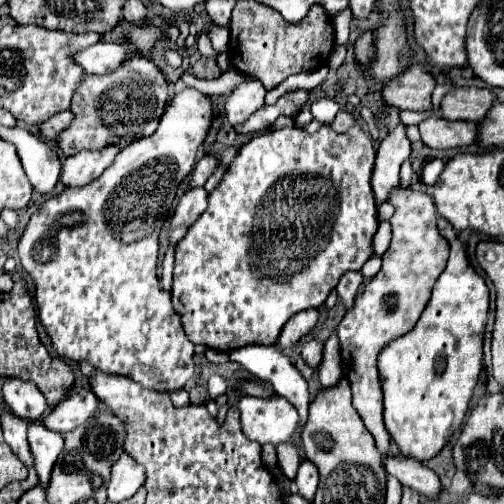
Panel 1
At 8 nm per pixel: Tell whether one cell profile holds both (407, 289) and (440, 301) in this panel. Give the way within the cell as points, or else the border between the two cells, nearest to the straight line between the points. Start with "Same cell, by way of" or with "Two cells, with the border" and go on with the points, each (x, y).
Two cells, with the border (391, 342), (410, 332), (413, 326), (417, 324), (417, 320), (419, 320), (425, 306), (431, 299), (432, 289), (437, 278), (445, 271), (450, 247)

